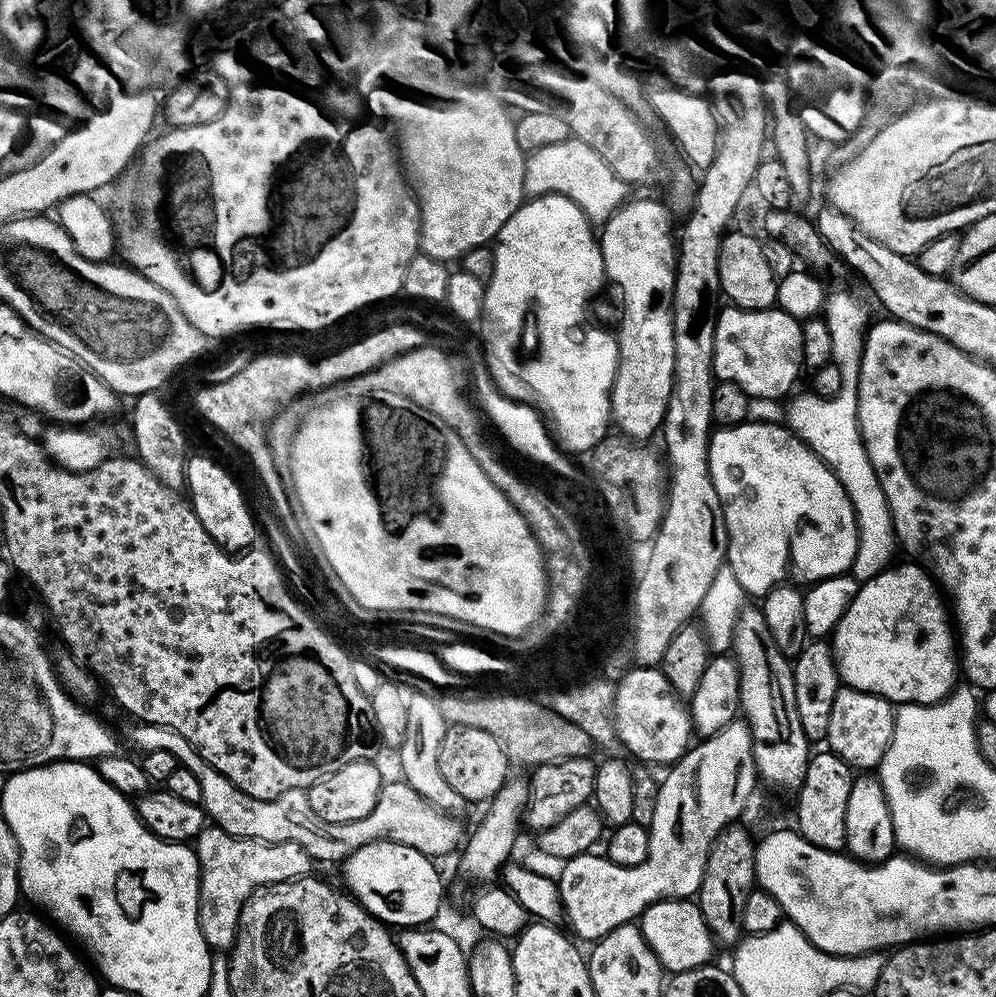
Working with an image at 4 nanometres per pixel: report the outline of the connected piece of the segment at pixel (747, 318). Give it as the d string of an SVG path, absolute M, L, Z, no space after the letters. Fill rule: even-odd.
M728 306L724 312L723 379L740 384L749 397L756 400L776 400L786 395L800 376L800 363L806 348L804 330L791 311L781 308L750 310Z

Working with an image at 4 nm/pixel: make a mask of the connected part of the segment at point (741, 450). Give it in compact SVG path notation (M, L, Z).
M750 423L717 427L708 442L708 469L724 508L728 531L726 564L732 568L745 593L756 598L764 597L771 588L785 583L789 577L801 585L811 586L830 576L845 575L851 569L860 545L860 530L848 491L840 485L833 469L791 428L783 423Z

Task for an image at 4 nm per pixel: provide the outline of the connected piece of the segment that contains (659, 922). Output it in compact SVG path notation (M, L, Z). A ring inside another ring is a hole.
M688 898L656 900L641 913L638 923L650 950L654 950L654 954L660 959L661 969L675 974L707 965L711 961L708 959L712 956L714 941L712 932L700 913L699 903Z

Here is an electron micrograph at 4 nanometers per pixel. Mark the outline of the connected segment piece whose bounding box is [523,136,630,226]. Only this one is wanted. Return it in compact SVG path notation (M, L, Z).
M569 137L554 146L540 147L525 157L524 191L531 197L564 195L584 212L589 223L600 226L608 222L621 204L627 201L630 186L616 178L601 155L576 137Z

